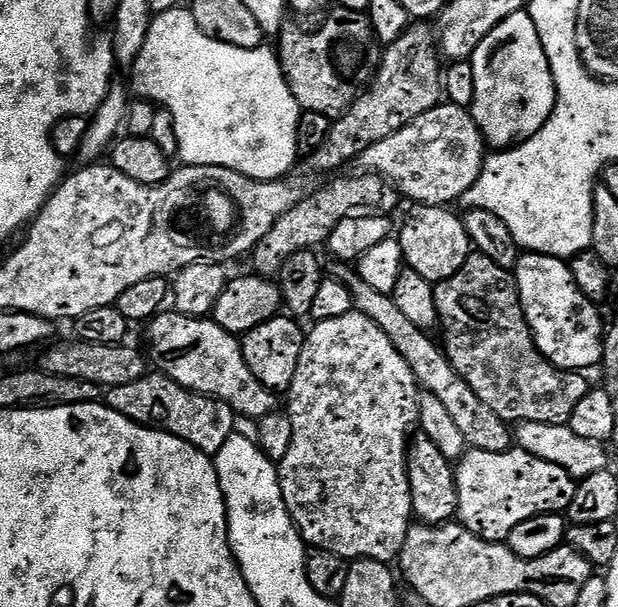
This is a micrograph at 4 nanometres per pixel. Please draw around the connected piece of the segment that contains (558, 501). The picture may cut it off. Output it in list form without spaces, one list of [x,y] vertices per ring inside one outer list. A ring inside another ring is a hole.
[[[516,446],[506,452],[468,448],[455,465],[458,506],[456,516],[478,538],[493,542],[507,541],[510,530],[526,518],[543,512],[567,513],[574,502],[577,481],[562,466],[546,462]]]

